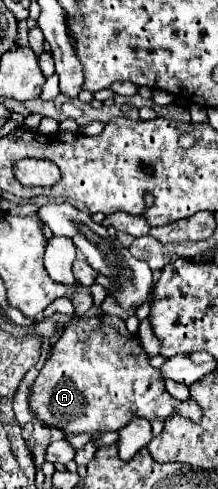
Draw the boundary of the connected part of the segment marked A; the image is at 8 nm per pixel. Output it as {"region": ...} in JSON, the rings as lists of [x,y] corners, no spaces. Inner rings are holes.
{"region":[[[109,314],[77,316],[63,326],[61,338],[39,372],[29,404],[39,420],[57,426],[65,434],[97,434],[121,430],[131,418],[167,420],[169,416],[185,416],[201,422],[197,402],[173,398],[163,382],[161,370],[149,364],[147,352],[139,344],[139,336],[125,328],[125,320]]]}

